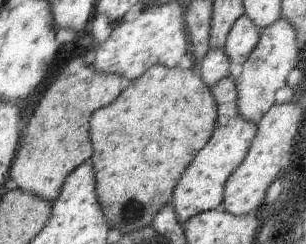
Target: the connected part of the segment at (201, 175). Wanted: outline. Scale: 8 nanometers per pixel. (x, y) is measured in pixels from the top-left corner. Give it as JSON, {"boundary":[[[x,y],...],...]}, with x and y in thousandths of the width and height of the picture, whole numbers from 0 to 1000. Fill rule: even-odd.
{"boundary":[[[758,311],[729,324],[690,369],[712,434],[709,525],[699,533],[683,590],[647,627],[641,652],[601,705],[562,816],[562,844],[598,918],[657,873],[725,852],[739,746],[797,668],[830,566],[840,557],[843,508],[817,504],[788,475],[768,324]]]}

